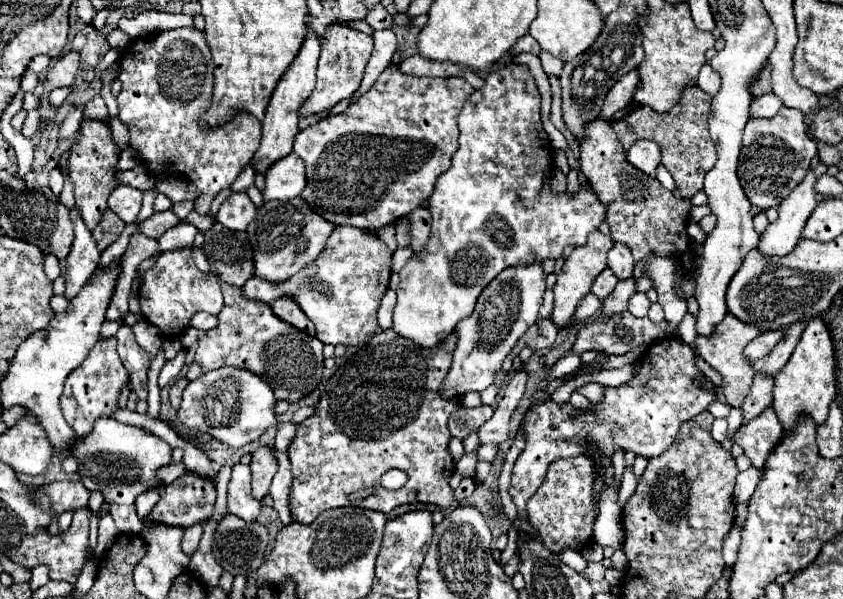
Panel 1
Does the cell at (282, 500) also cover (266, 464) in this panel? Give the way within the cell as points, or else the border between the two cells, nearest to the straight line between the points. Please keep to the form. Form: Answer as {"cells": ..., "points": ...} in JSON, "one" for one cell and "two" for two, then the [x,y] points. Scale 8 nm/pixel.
{"cells":"two","points":[[269,493],[270,484],[272,483],[272,480],[274,479],[276,472],[278,471],[276,458],[277,451]]}

